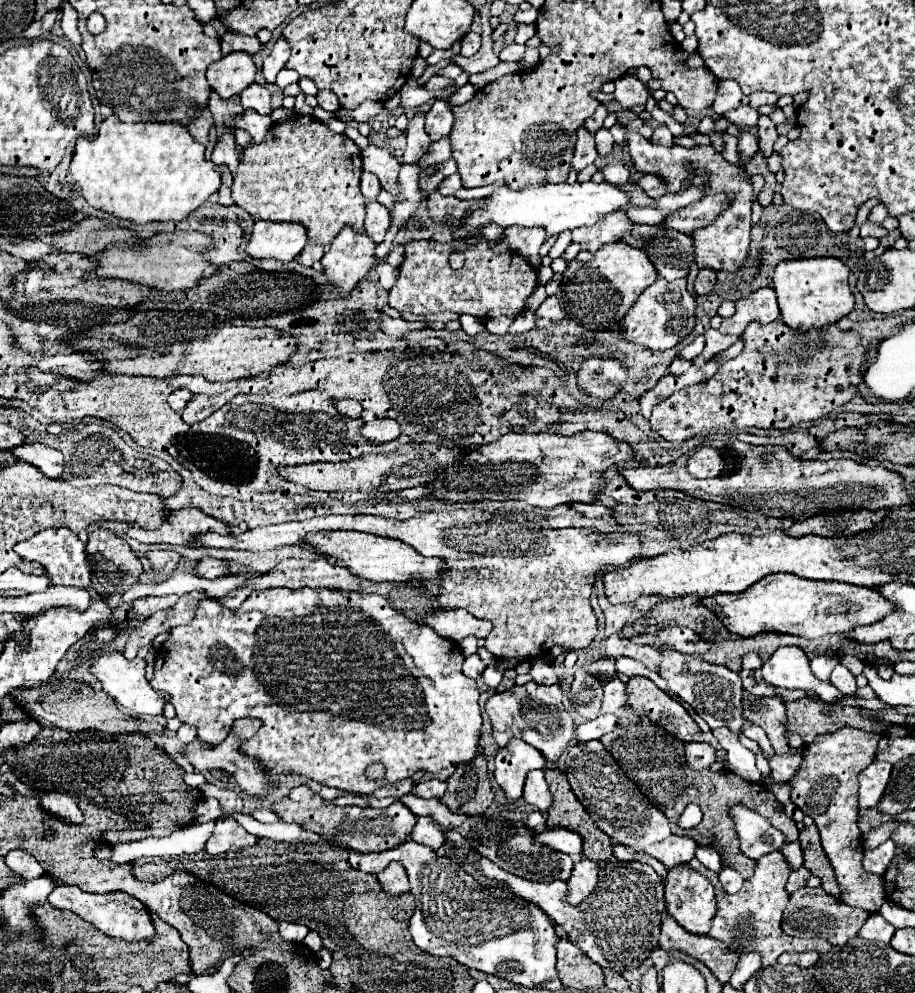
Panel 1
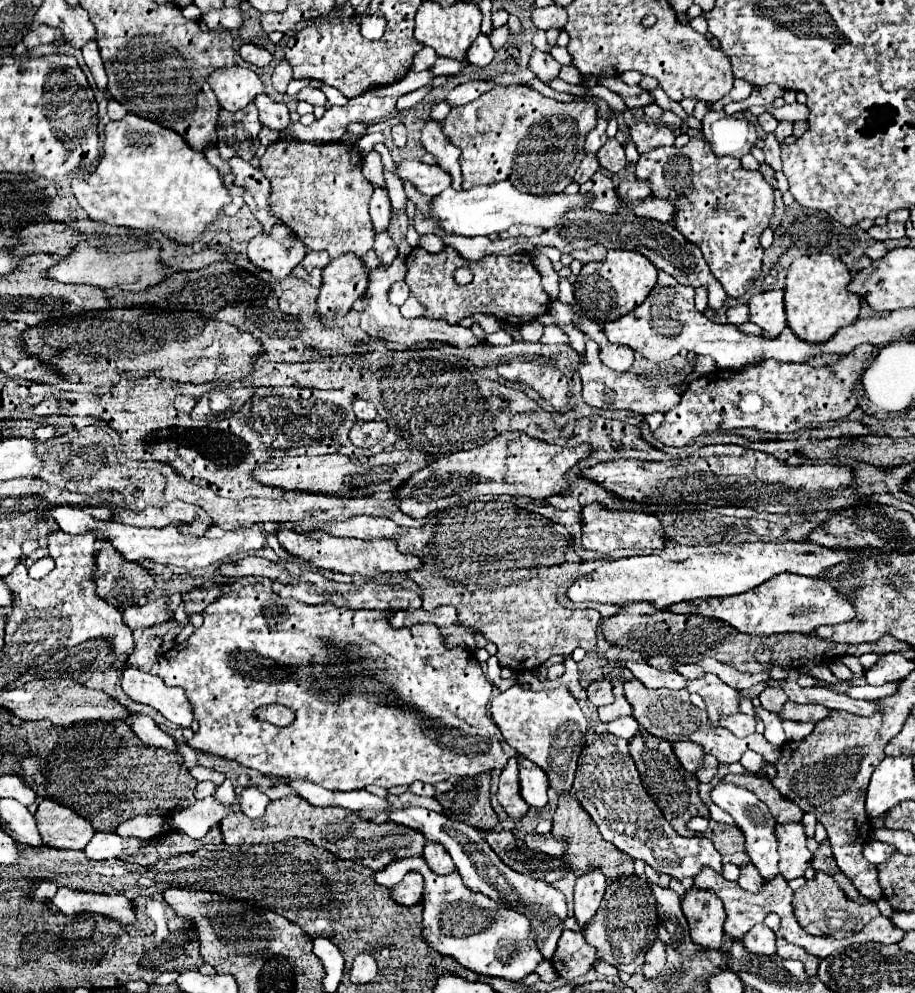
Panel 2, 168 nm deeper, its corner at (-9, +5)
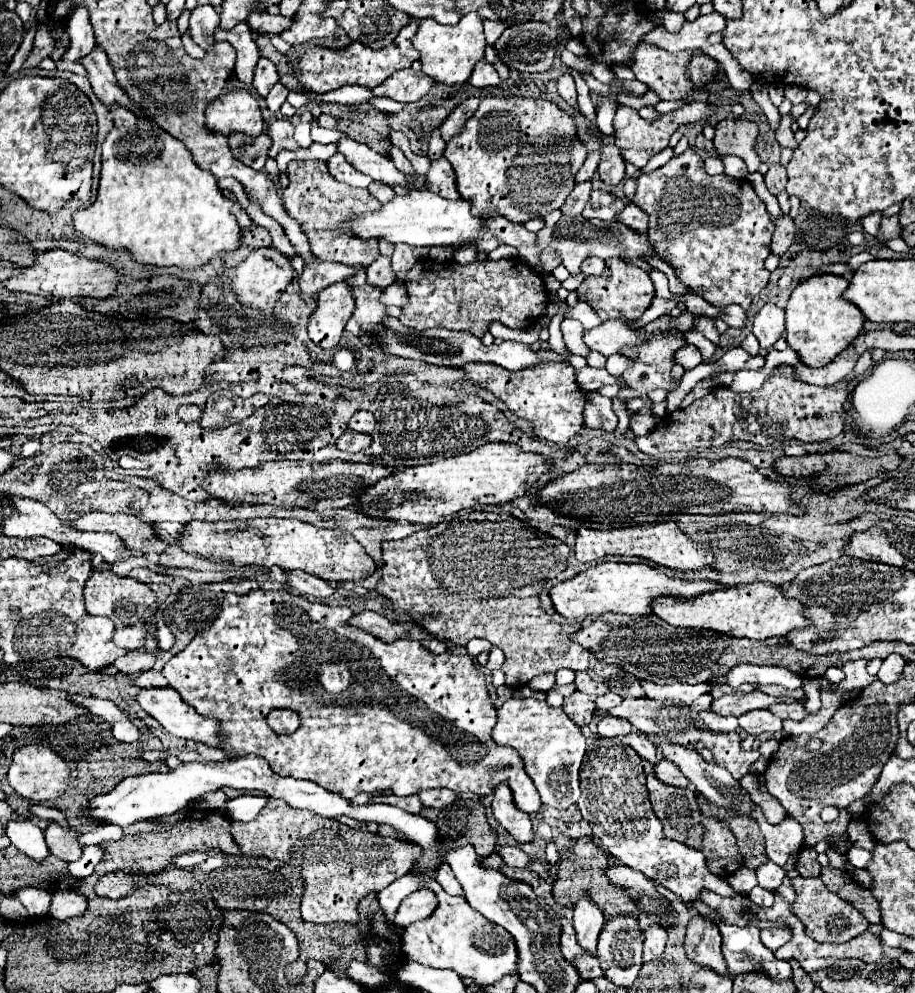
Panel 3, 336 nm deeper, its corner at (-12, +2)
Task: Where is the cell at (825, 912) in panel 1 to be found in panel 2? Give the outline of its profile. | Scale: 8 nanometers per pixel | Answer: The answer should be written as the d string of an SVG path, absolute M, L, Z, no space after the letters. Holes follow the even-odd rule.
M817 872L817 876L813 880L807 880L805 886L795 892L793 912L795 912L799 926L805 932L809 932L813 936L831 936L831 938L849 938L849 936L857 934L869 920L873 920L881 914L877 904L873 904L873 902L857 904L857 902L847 900L843 890L825 872Z

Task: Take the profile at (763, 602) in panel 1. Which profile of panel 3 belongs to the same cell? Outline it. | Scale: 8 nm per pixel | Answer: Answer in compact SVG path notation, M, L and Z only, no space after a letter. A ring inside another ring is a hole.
M768 583L736 585L728 589L716 589L712 593L702 593L700 597L658 597L652 601L652 613L672 627L686 629L710 629L730 637L748 637L754 641L766 637L784 637L786 633L808 627L810 621L802 615L804 605L798 599L786 599L780 587Z

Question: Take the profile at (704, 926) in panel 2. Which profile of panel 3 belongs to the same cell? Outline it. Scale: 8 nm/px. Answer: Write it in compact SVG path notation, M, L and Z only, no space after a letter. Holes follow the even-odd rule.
M698 915L690 919L686 939L684 939L684 949L690 961L710 967L714 973L726 975L728 969L724 965L720 945L722 945L720 931L708 917Z

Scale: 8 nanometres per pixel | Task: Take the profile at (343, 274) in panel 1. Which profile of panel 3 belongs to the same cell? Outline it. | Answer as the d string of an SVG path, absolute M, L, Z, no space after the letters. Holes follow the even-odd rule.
M332 283L316 299L316 309L308 323L308 337L322 349L336 347L352 313L354 301L350 287L346 283Z

